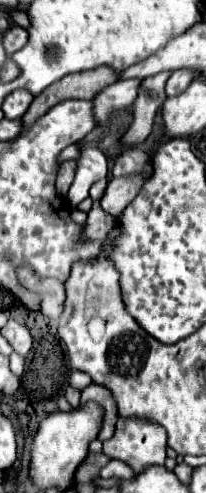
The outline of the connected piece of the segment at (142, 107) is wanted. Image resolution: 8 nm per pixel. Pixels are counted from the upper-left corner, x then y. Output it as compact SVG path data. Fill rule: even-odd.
M160 72L150 78L144 78L138 88L138 98L134 100L134 122L128 128L128 132L122 138L122 146L132 146L140 144L146 140L146 136L152 132L154 116L162 108L166 94L164 94L164 84L172 72Z

